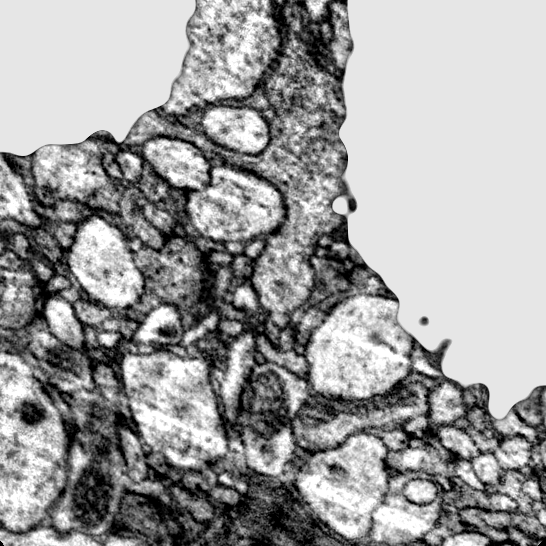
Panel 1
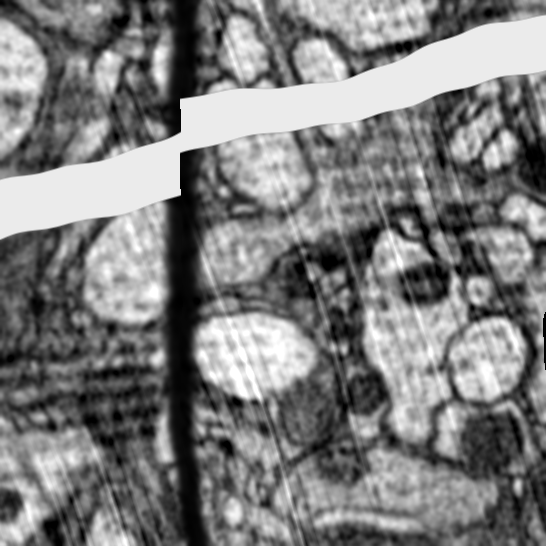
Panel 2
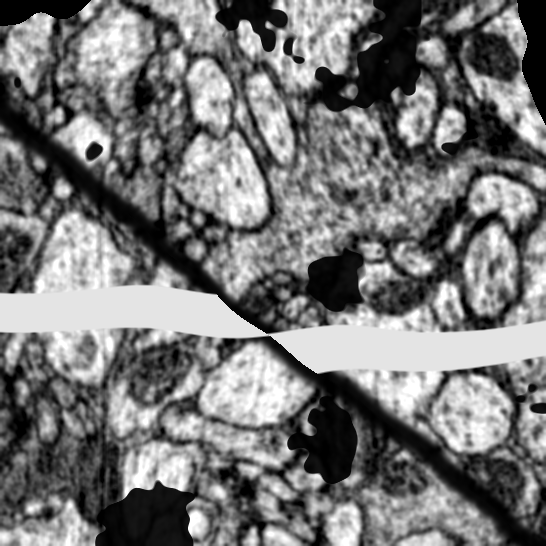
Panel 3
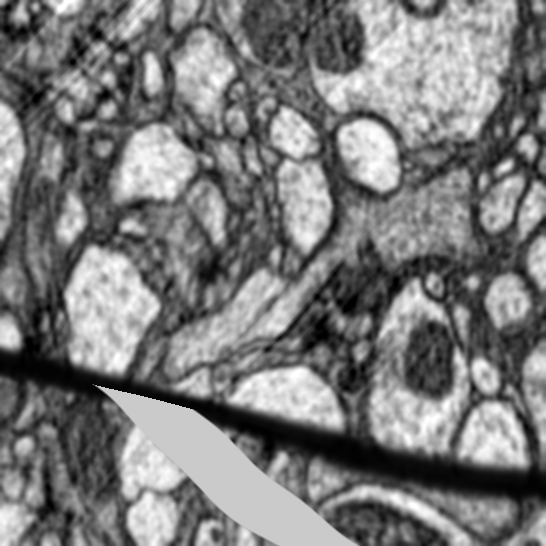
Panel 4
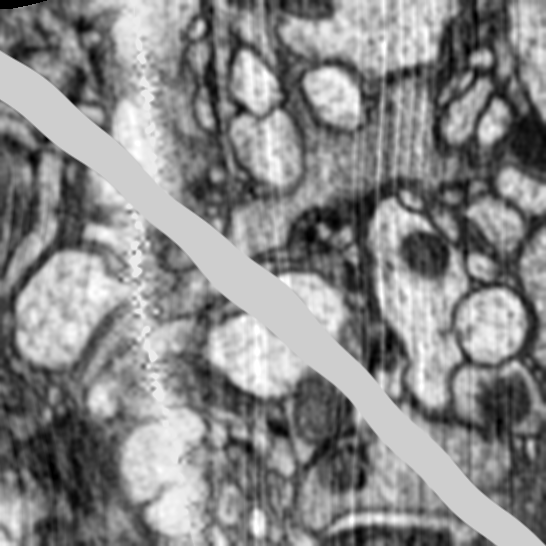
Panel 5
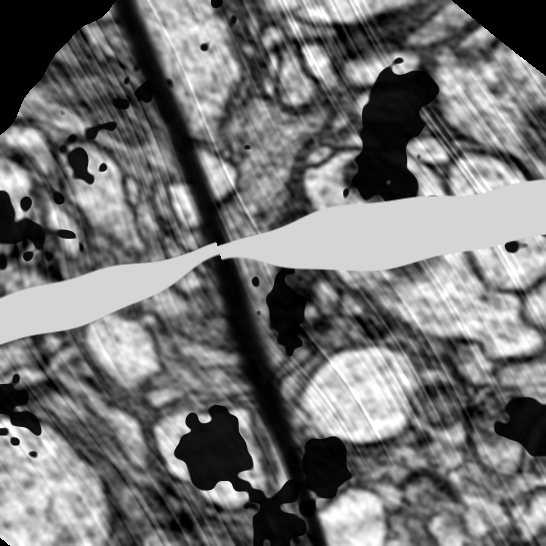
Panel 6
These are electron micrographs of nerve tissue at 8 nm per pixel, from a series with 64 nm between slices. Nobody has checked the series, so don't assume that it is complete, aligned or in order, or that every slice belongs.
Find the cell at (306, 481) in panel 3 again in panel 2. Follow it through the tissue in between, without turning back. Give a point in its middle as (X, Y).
(247, 441)

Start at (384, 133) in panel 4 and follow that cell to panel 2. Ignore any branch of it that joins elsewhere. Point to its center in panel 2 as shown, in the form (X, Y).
(324, 70)

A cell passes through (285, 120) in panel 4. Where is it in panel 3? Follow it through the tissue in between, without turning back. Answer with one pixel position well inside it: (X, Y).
(214, 100)

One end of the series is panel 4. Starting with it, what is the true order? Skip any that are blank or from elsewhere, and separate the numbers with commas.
4, 6, 5, 2, 1, 3

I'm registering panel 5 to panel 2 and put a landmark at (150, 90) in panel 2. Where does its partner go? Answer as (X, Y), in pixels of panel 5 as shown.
(93, 191)

